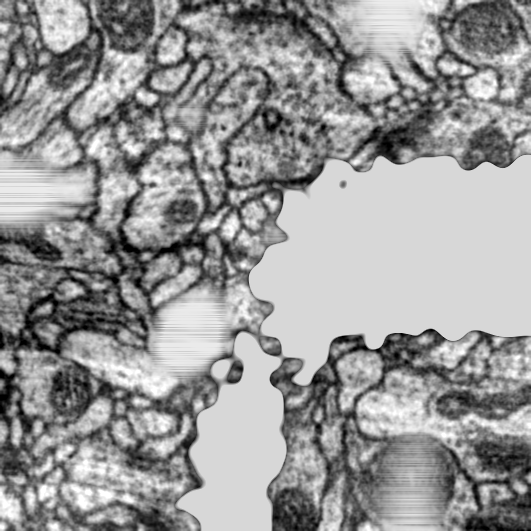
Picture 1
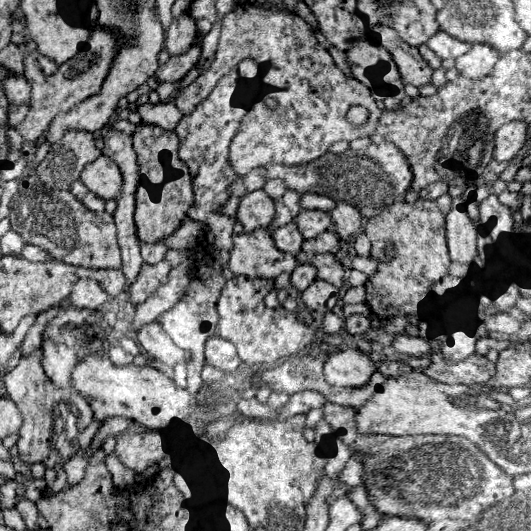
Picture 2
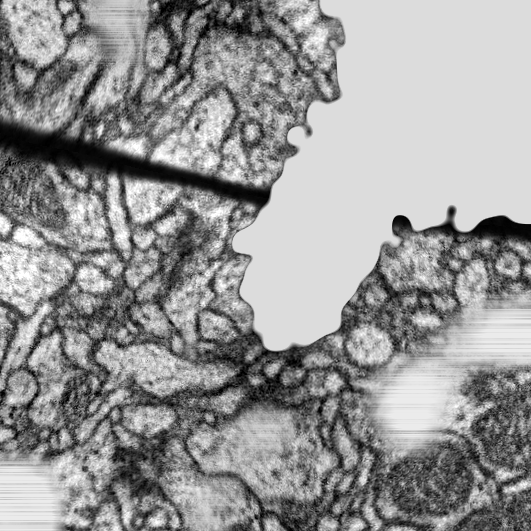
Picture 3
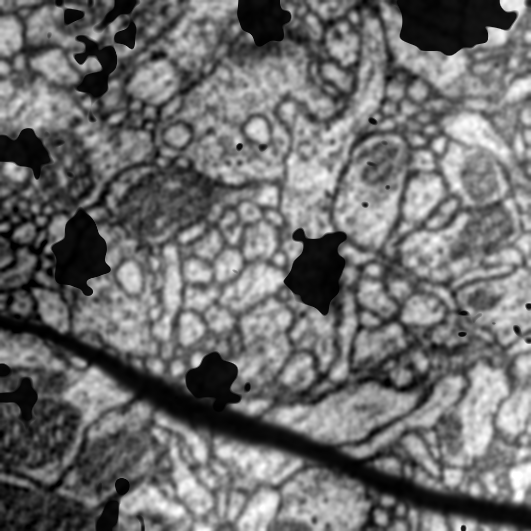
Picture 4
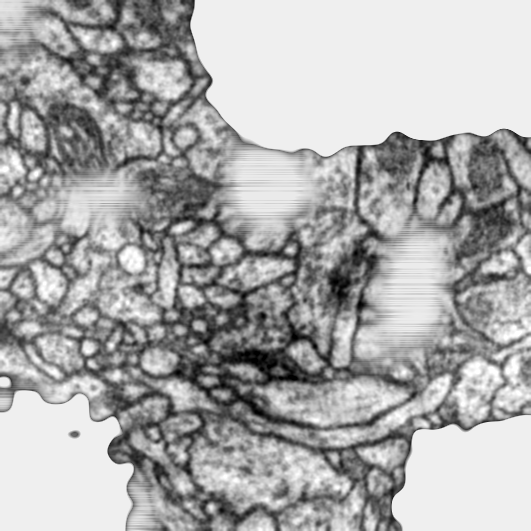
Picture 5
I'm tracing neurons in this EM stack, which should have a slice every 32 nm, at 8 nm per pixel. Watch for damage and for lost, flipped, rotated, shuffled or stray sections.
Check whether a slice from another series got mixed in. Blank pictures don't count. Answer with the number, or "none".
none

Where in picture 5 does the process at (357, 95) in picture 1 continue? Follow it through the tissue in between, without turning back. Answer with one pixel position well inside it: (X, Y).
(167, 77)

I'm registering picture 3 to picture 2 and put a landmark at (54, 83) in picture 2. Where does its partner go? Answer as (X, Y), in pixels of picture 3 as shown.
(23, 108)

